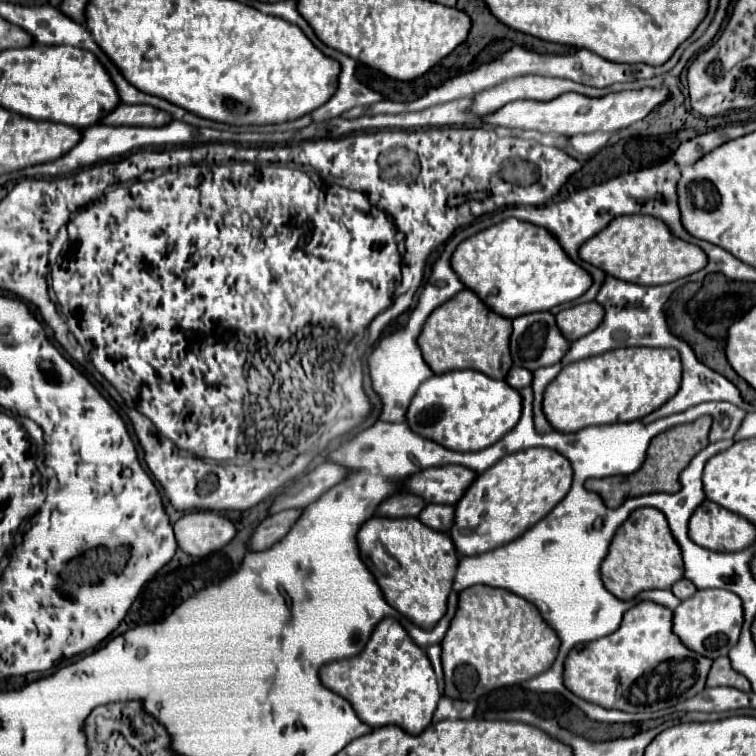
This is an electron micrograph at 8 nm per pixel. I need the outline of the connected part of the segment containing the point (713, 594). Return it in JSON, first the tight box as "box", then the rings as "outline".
{"box":[673,589,743,659],"outline":[[[701,589],[693,597],[681,601],[681,605],[673,611],[673,629],[679,641],[685,647],[699,655],[707,655],[707,659],[717,659],[719,655],[727,655],[731,647],[735,647],[743,625],[743,607],[741,599],[727,589]]]}

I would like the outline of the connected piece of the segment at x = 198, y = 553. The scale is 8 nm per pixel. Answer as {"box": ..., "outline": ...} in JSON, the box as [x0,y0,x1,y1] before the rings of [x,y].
{"box":[173,513,235,557],"outline":[[[189,513],[173,523],[175,539],[181,551],[193,557],[205,557],[219,551],[235,537],[235,527],[219,513]]]}

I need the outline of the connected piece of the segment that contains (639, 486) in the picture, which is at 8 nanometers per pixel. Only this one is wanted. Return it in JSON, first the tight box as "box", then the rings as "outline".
{"box":[585,415,711,509],"outline":[[[703,415],[693,423],[687,425],[677,425],[661,435],[657,435],[647,451],[647,459],[643,463],[643,467],[627,477],[619,475],[619,477],[605,477],[605,479],[587,479],[585,481],[585,489],[595,491],[597,495],[601,495],[603,503],[611,509],[619,507],[627,497],[637,497],[637,495],[645,495],[645,493],[675,493],[681,489],[679,485],[679,473],[689,465],[689,461],[709,445],[709,429],[711,429],[711,415]]]}

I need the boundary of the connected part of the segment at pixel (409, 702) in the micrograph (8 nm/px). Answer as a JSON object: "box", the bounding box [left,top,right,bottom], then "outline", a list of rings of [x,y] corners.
{"box":[319,617,441,735],"outline":[[[391,617],[377,623],[361,653],[321,667],[319,681],[333,693],[347,699],[357,717],[369,727],[397,725],[411,735],[419,735],[431,723],[441,697],[425,651],[411,643],[407,631]]]}

